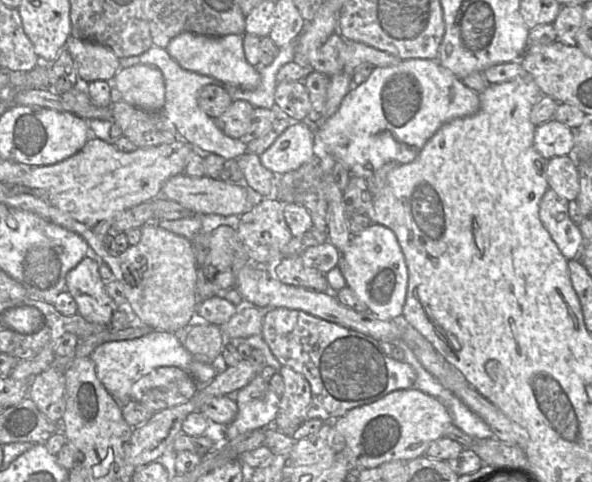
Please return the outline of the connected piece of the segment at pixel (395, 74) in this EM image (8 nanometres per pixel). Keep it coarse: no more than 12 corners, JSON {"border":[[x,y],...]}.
{"border":[[437,60],[377,66],[315,126],[368,178],[407,164],[478,93]]}

